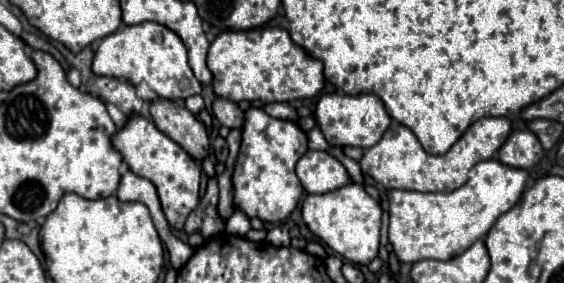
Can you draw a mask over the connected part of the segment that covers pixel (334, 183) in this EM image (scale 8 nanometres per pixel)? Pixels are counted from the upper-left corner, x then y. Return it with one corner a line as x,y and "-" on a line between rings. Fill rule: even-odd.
308,150
298,160
296,174
304,190
310,194
326,194
352,182
350,174
346,172
340,160
336,160
328,152
316,152
316,150

